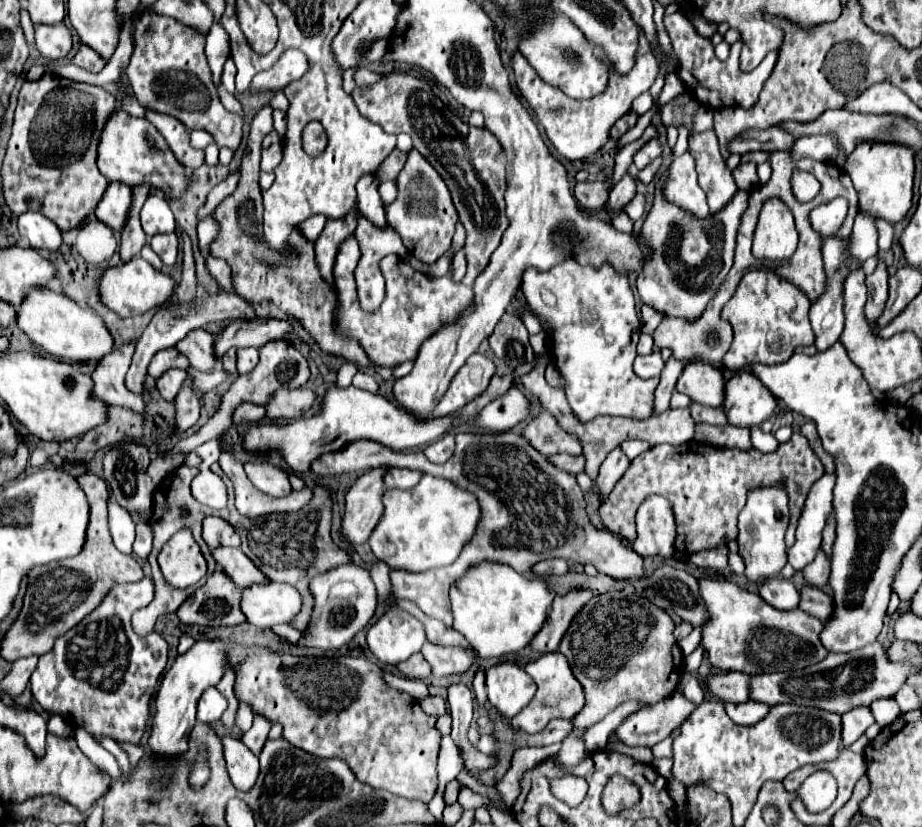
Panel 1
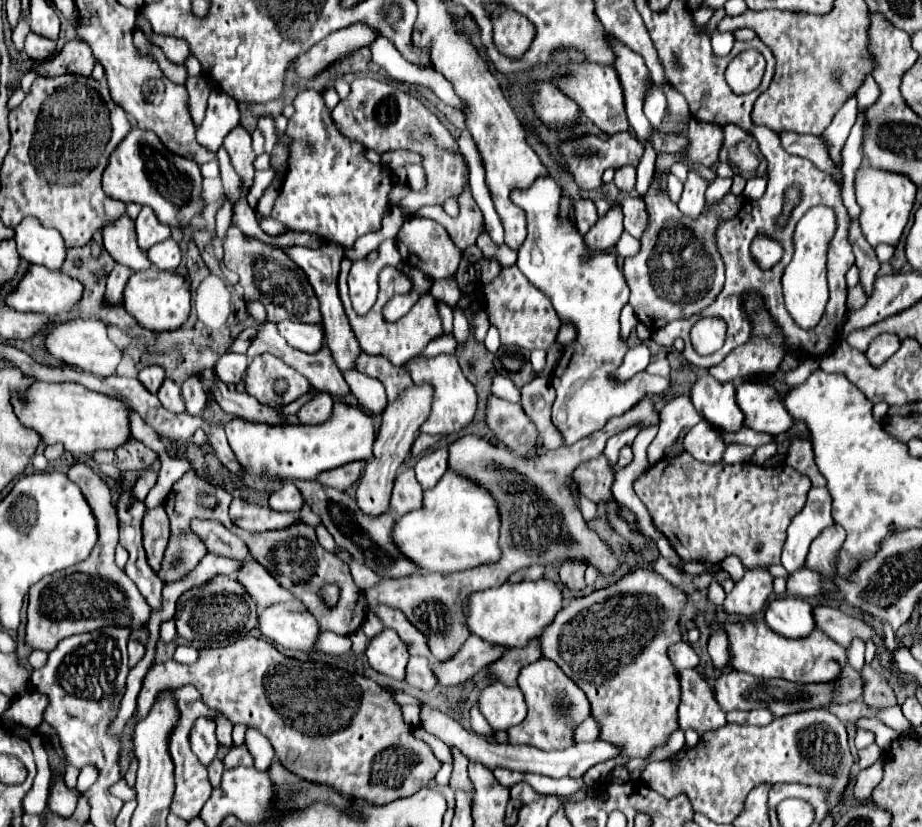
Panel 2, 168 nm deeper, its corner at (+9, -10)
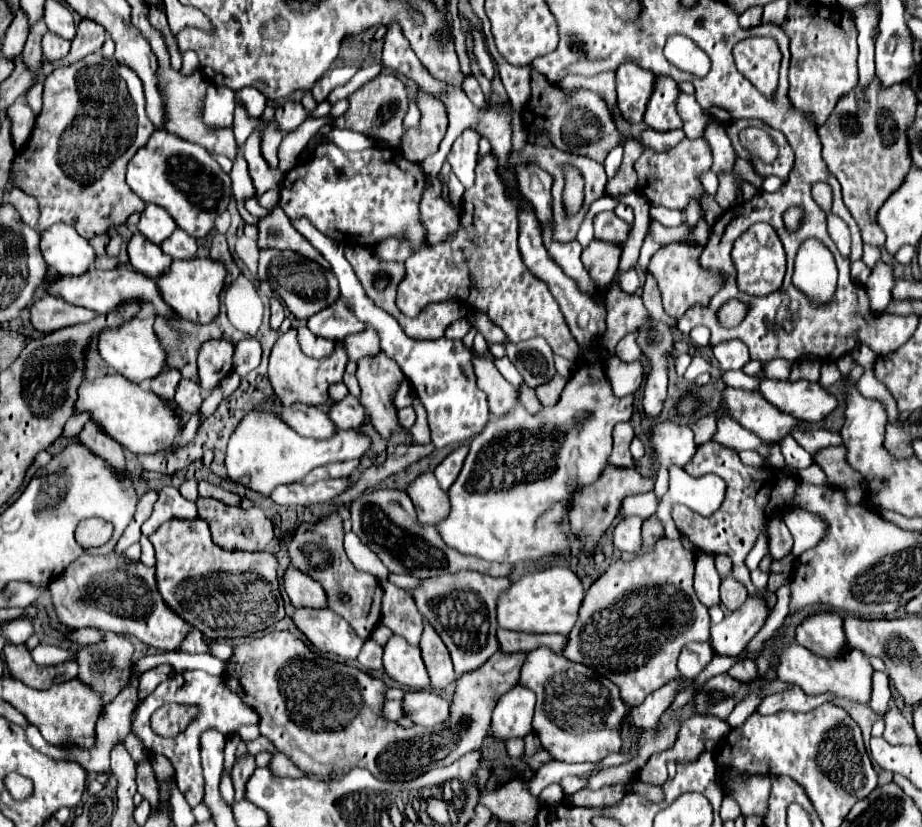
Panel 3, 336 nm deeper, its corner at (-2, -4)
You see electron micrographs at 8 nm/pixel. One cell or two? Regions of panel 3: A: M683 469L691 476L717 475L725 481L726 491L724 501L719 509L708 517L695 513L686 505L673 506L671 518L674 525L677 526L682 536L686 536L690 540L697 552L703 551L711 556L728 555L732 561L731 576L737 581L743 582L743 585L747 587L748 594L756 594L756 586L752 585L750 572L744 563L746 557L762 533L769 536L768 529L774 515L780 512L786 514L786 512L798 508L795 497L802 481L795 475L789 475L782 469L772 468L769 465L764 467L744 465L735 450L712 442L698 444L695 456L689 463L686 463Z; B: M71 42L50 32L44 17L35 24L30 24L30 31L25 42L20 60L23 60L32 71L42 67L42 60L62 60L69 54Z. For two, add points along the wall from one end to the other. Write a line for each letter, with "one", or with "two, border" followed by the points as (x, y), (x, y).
A: one
B: two, border (48, 30), (42, 35), (40, 40), (41, 52), (44, 57)

